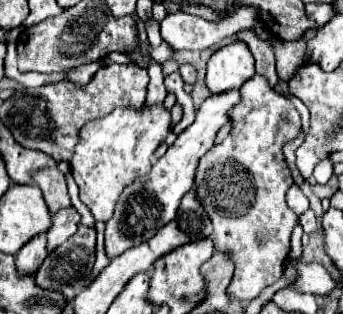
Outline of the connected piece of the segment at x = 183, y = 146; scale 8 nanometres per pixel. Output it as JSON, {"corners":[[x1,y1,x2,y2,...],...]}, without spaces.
{"corners":[[227,90,225,94,209,96,197,110,195,122,177,136,177,140,169,146,169,150,157,160,157,164,153,164,153,170,147,176,139,178,139,186,135,188,135,182,133,182,123,190,117,202,115,214,105,228,105,250,109,258,115,258,125,250,149,240,151,236,155,236,155,232,161,226,165,226,175,218,179,200,193,188,193,178,195,178,195,168,199,164,199,158,209,148,213,148,217,132,221,130,223,124,229,122,229,110,237,106,237,102,241,102,239,90]]}

